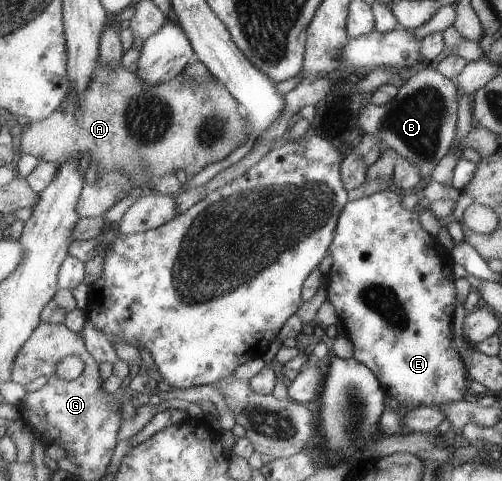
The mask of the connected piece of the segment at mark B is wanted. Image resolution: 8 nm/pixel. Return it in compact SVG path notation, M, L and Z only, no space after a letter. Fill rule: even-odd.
M427 66L411 76L402 85L398 96L385 105L368 105L360 111L358 124L366 134L377 134L382 142L392 148L402 160L419 168L423 183L432 178L438 164L451 151L457 137L459 109L459 88L453 79L442 76L436 68Z

